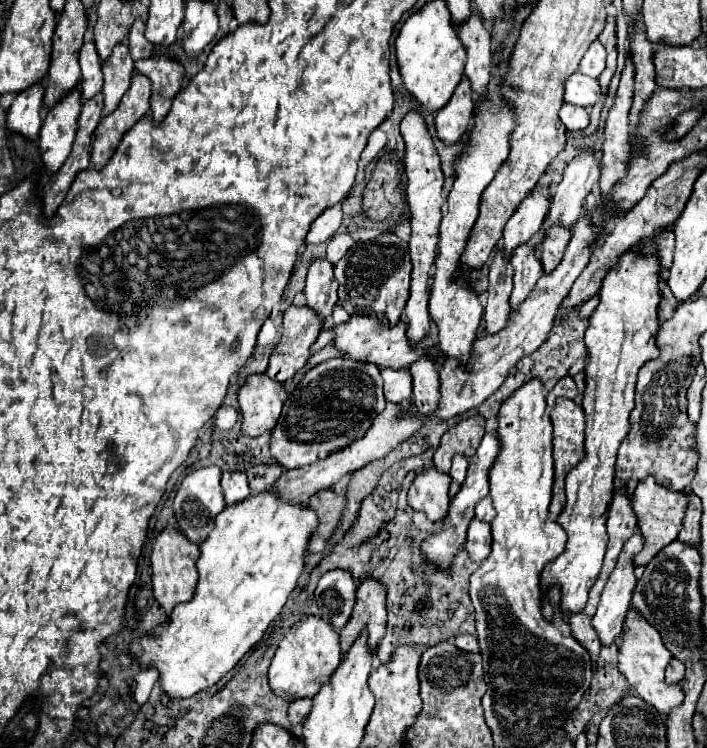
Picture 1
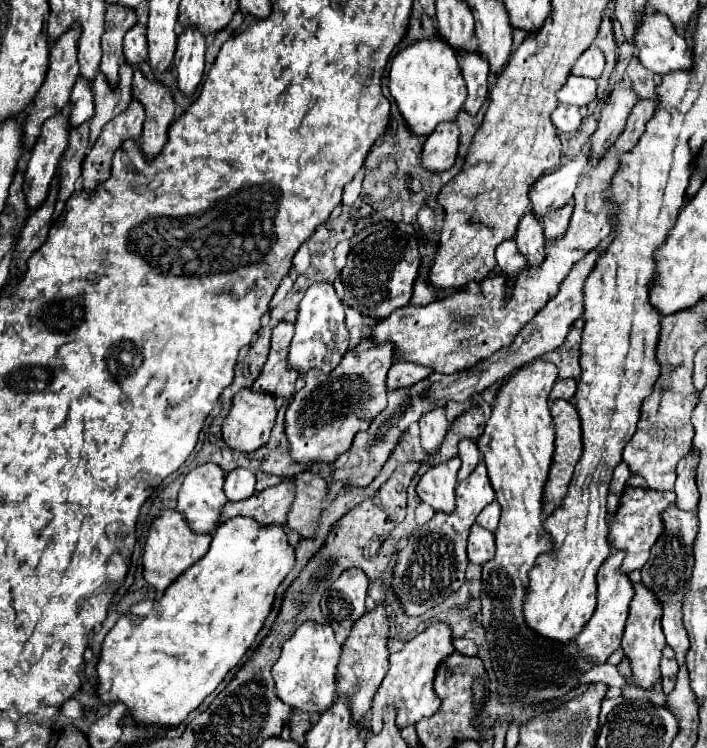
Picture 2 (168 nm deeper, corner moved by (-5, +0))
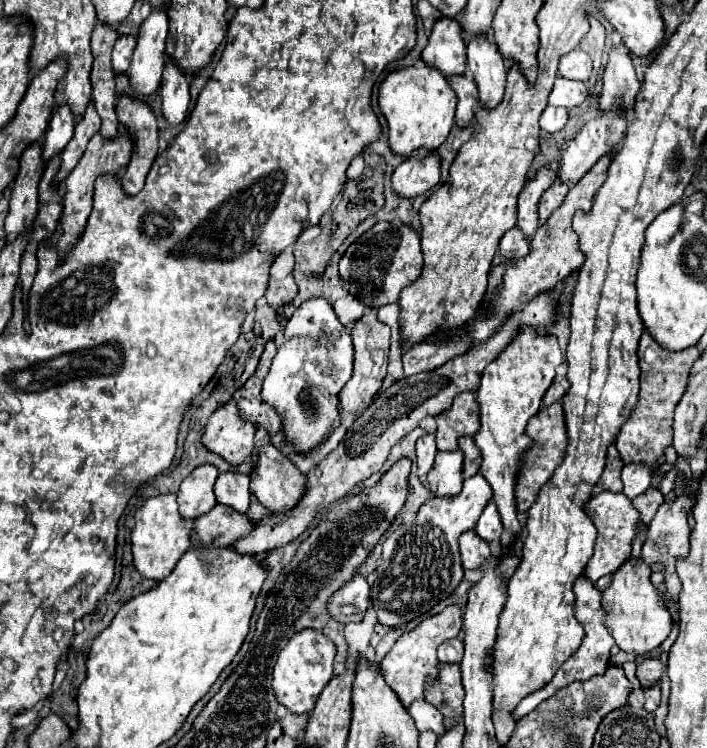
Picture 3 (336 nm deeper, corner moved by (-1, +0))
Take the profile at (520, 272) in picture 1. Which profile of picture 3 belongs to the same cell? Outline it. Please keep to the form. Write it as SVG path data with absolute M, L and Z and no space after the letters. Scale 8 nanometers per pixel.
M545 168L541 170L533 180L529 180L529 184L523 188L521 196L519 196L519 220L517 220L517 228L523 232L525 238L533 238L537 228L539 228L539 220L537 220L537 202L541 198L541 194L555 182L555 172Z

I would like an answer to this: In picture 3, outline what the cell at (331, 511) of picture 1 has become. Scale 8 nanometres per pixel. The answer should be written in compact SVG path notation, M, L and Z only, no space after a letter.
M265 446L259 450L259 464L251 472L251 492L271 514L289 512L299 504L299 500L307 492L307 476L301 474L299 468L287 456L283 456L275 446Z

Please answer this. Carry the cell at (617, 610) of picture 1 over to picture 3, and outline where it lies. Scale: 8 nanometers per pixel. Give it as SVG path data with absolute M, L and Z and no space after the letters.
M579 576L579 580L575 582L573 592L575 592L575 598L577 598L577 602L575 602L575 616L577 616L577 620L579 620L579 622L583 624L583 628L585 628L585 640L583 640L583 644L579 646L579 650L573 652L573 654L565 660L565 664L557 670L555 678L553 678L549 684L521 700L514 711L516 720L529 714L529 712L533 711L543 700L555 694L557 690L561 690L563 686L567 686L567 684L571 684L571 682L577 682L577 680L589 680L591 676L603 674L603 672L607 670L607 660L609 660L609 656L611 656L609 650L613 648L615 640L613 640L609 628L605 626L607 612L605 612L605 608L603 608L603 592L597 590L595 584L593 584L589 578L585 578L585 576Z

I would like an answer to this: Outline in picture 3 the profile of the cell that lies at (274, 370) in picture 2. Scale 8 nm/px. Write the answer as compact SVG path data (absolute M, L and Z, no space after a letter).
M271 338L265 346L265 352L261 356L261 362L259 362L255 374L233 394L233 398L239 404L241 416L249 422L255 422L257 426L263 426L271 436L281 432L281 422L283 420L273 406L267 406L267 402L263 402L261 384L263 384L263 380L269 372L269 366L271 366L271 360L273 360L275 352L277 352L277 346L275 346L275 340Z

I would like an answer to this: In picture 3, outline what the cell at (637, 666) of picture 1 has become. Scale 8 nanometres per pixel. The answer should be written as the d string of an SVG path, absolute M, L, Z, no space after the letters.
M631 558L627 560L627 564L623 564L623 568L619 568L619 572L613 574L611 586L603 590L603 596L605 596L603 606L609 612L607 624L611 624L611 634L615 638L615 644L623 652L635 654L639 658L649 656L651 650L655 650L673 628L673 620L667 608L659 604L659 592L651 584L649 576L651 576L651 568L645 566L643 560Z

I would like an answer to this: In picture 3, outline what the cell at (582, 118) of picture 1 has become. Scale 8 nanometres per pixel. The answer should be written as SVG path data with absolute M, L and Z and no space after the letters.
M547 106L541 114L541 130L553 134L553 132L559 132L565 128L569 120L569 114L565 108L557 108L557 106Z

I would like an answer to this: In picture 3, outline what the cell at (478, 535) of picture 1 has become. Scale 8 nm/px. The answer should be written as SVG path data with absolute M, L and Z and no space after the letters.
M467 530L461 534L459 548L463 558L463 568L479 568L487 558L491 558L489 544L481 536L477 536L475 530Z

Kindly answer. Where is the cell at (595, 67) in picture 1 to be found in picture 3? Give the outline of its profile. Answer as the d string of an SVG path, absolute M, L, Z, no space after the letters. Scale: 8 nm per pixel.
M579 48L565 54L559 62L559 76L563 76L563 78L587 82L591 76L591 70L593 70L593 60L589 58L587 52L583 52Z

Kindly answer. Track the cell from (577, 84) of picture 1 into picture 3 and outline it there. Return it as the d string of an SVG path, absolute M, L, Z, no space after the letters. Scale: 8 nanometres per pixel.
M557 78L555 80L555 86L549 94L549 104L555 104L555 106L563 106L563 108L573 108L573 106L579 106L587 100L589 96L589 90L585 86L585 82L579 82L579 80L569 80L569 78Z

